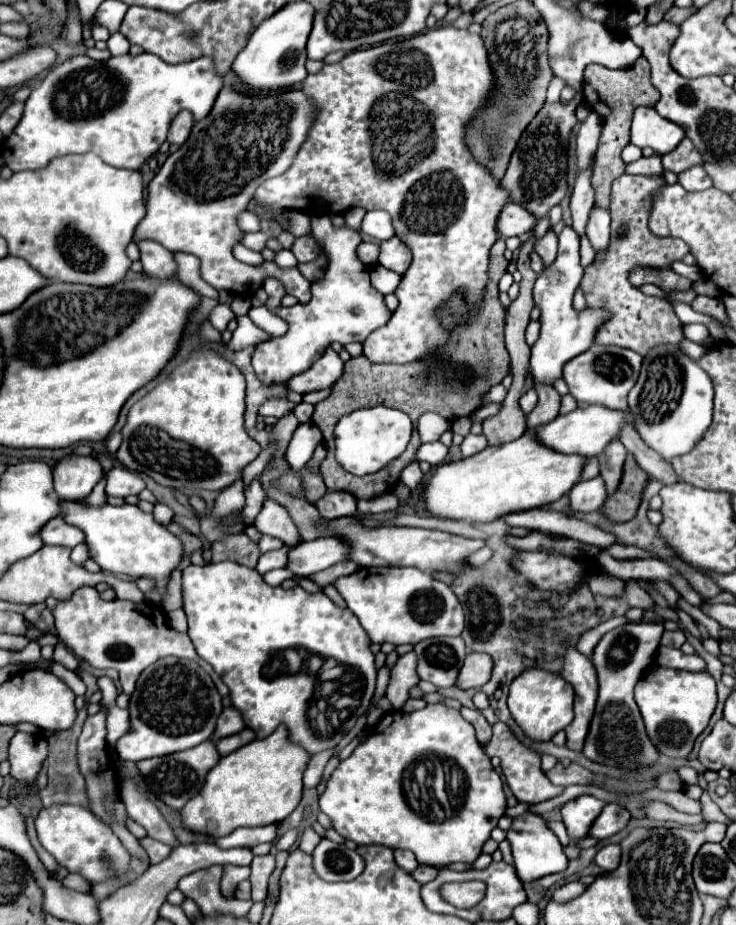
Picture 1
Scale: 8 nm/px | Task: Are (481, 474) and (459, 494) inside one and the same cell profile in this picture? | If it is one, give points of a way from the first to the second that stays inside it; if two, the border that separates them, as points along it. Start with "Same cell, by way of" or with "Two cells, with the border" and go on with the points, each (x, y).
Same cell, by way of (468, 482)

